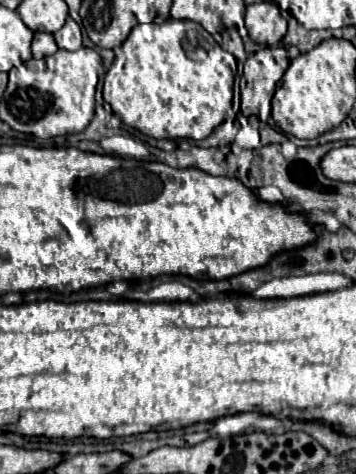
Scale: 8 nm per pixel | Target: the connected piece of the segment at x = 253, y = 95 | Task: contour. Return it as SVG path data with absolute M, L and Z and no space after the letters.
M264 47L252 55L252 61L244 65L244 91L242 113L246 117L256 115L260 121L270 119L270 101L276 91L276 83L282 79L284 69L274 61L272 49Z

